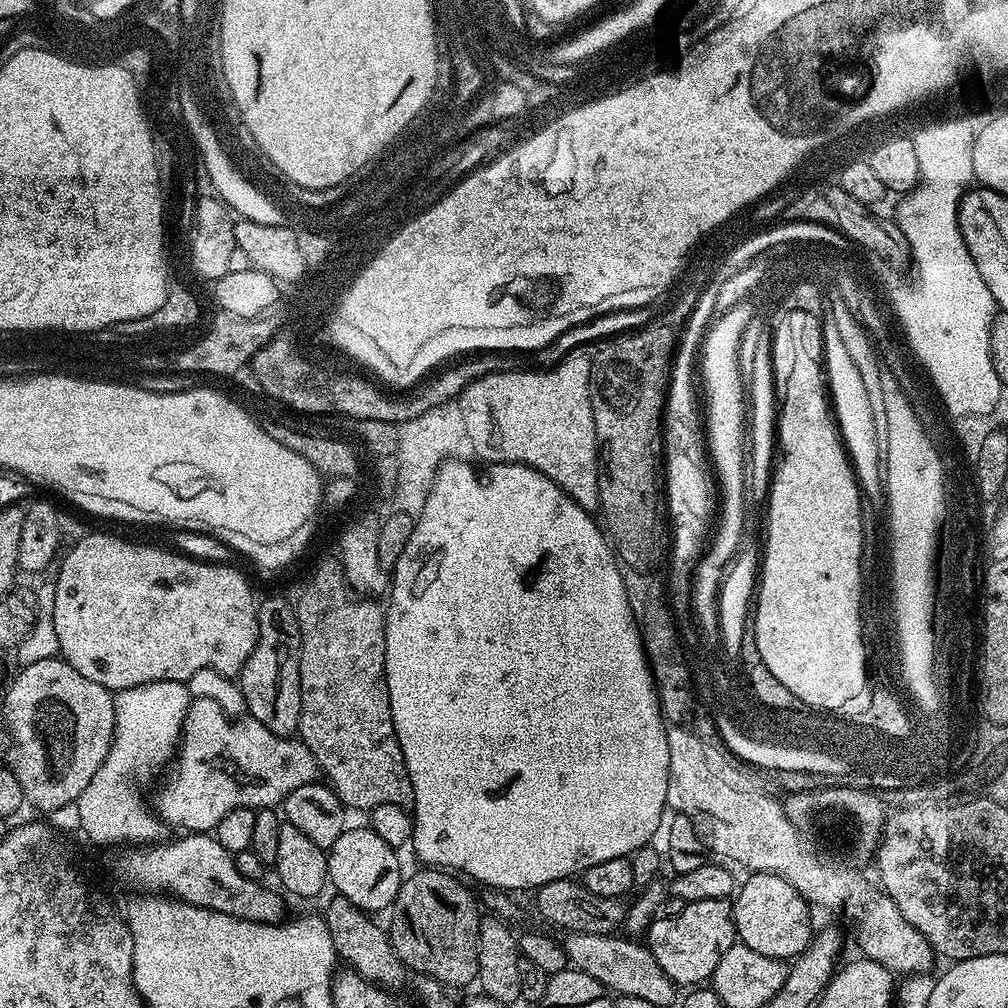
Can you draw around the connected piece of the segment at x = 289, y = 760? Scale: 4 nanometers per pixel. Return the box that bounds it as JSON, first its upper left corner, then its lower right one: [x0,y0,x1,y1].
[154,696,321,834]

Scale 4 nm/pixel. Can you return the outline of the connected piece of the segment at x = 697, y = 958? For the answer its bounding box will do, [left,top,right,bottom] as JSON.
[646,899,737,986]

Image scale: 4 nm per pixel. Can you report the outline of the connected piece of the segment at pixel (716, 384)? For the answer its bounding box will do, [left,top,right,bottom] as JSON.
[698,302,753,474]

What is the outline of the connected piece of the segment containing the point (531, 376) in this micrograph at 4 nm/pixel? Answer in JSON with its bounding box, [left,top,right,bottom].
[464,348,602,513]

